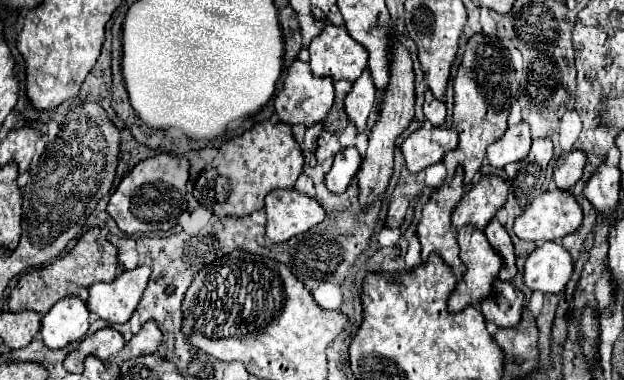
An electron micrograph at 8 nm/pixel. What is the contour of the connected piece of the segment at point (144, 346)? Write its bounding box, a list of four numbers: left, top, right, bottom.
[113,321,163,363]

